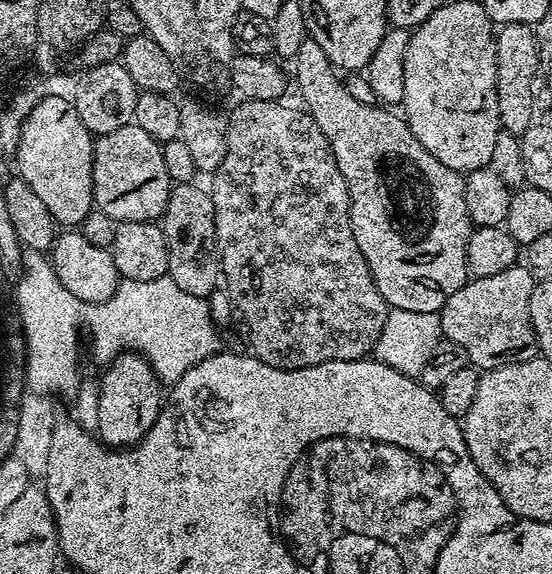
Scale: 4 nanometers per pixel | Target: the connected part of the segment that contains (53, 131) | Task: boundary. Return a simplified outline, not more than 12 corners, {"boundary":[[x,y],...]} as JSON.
{"boundary":[[43,98],[17,175],[59,225],[94,202],[94,141],[73,99]]}

